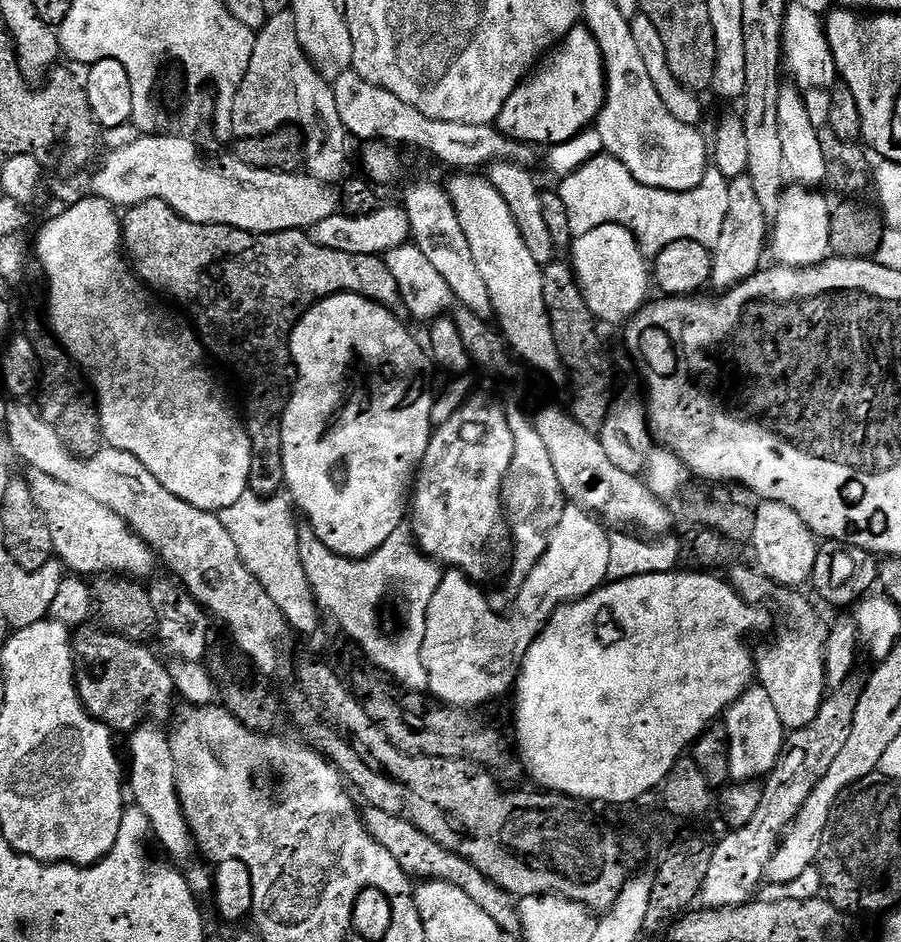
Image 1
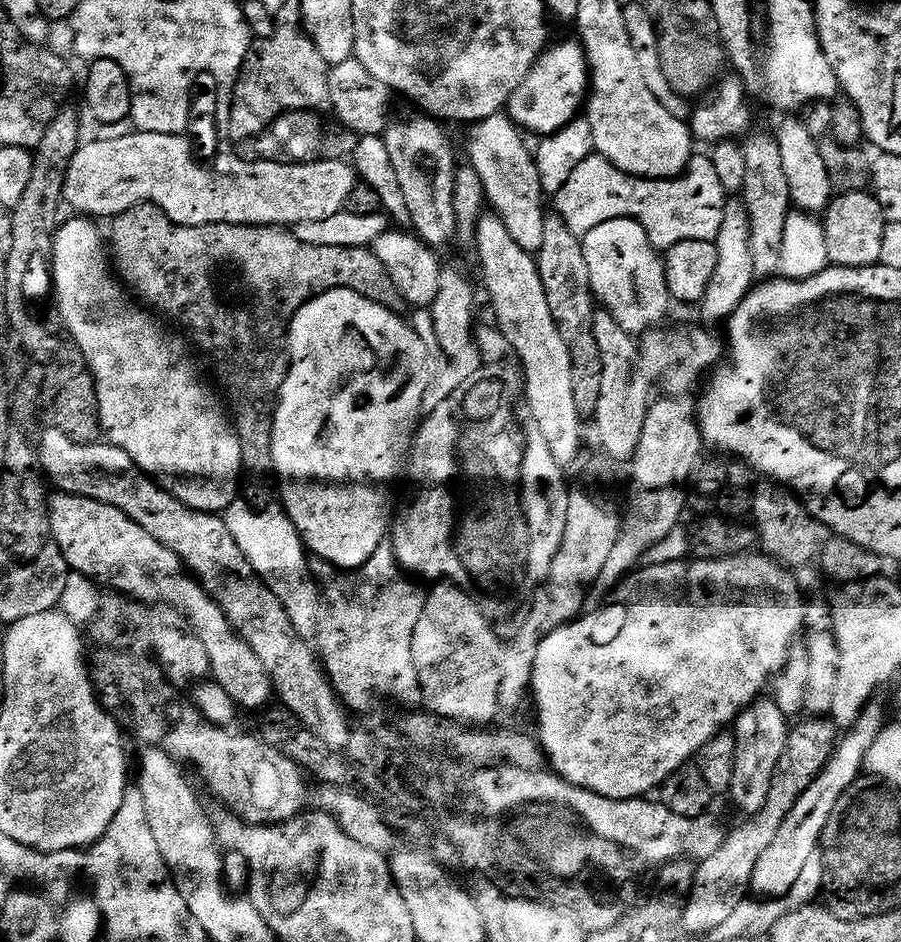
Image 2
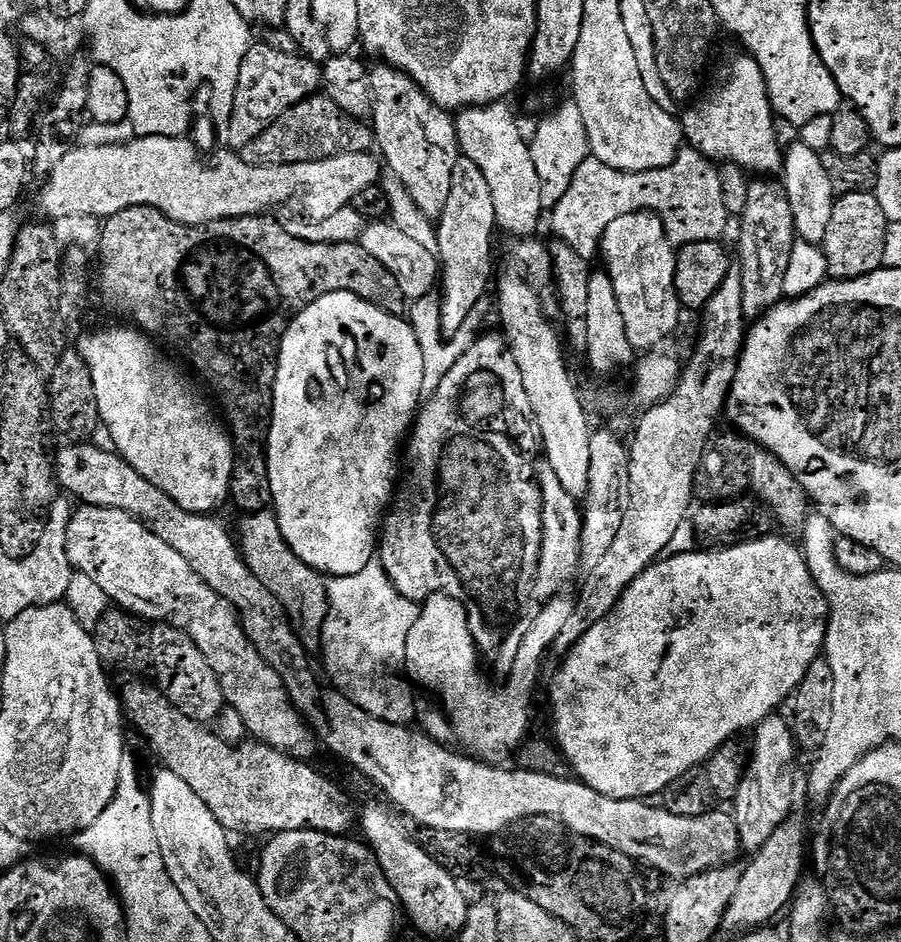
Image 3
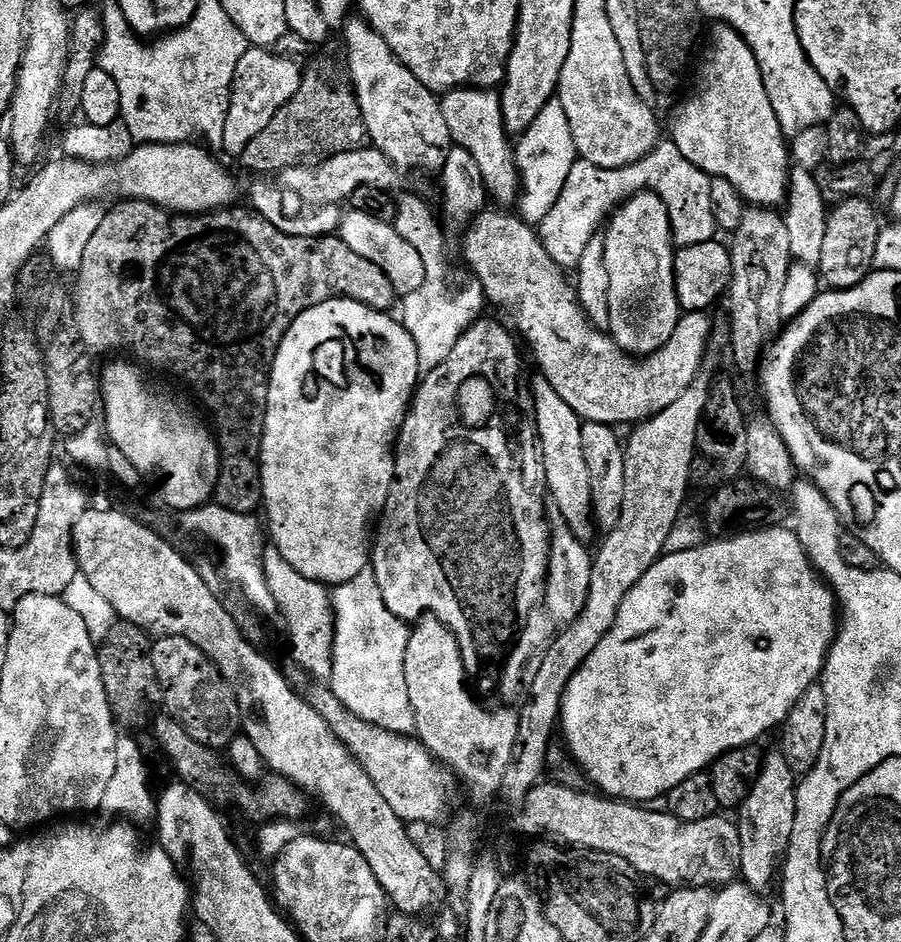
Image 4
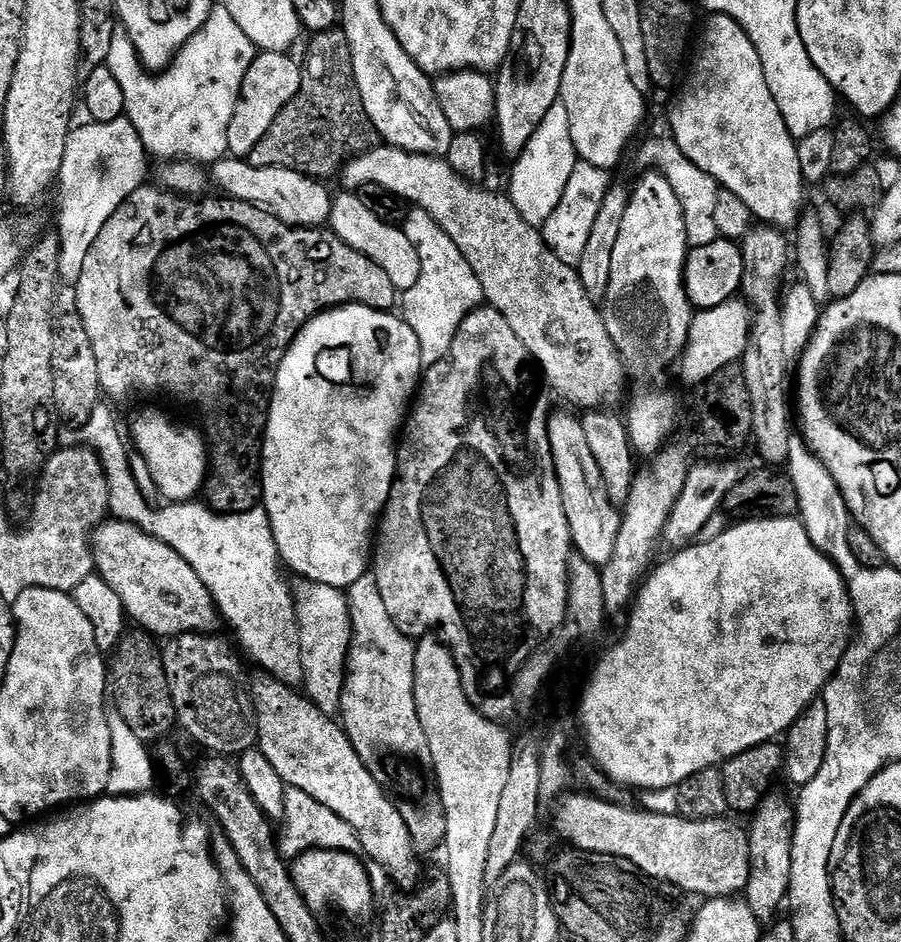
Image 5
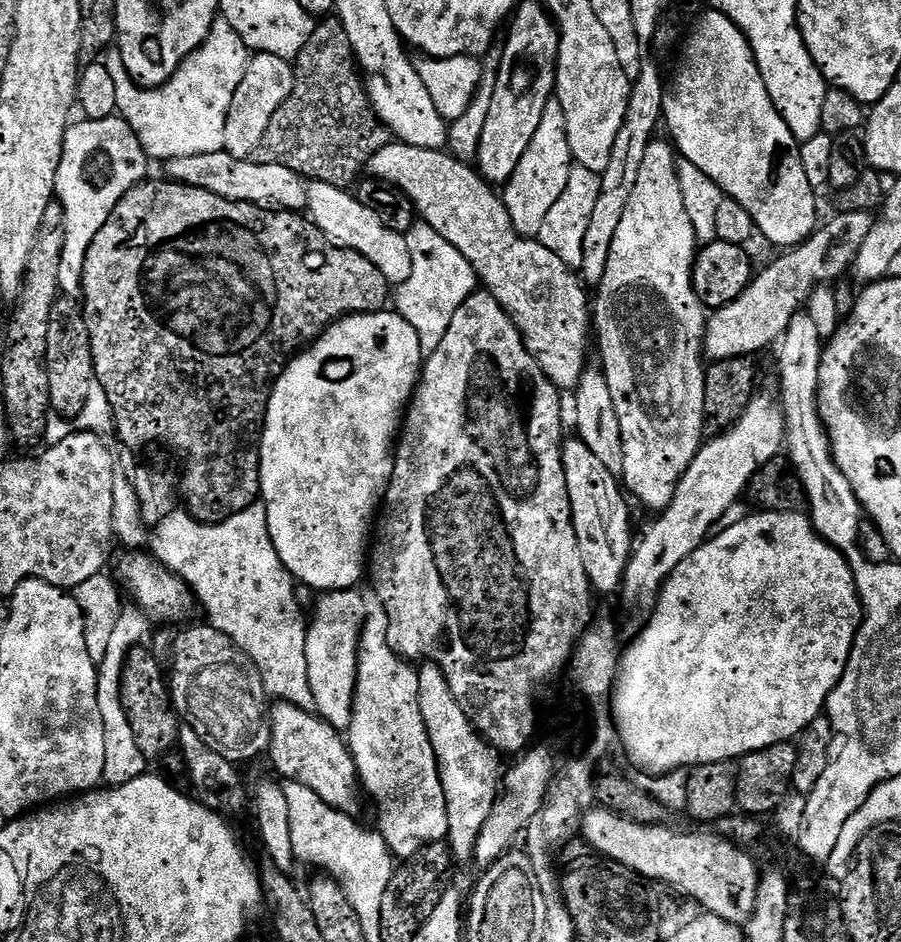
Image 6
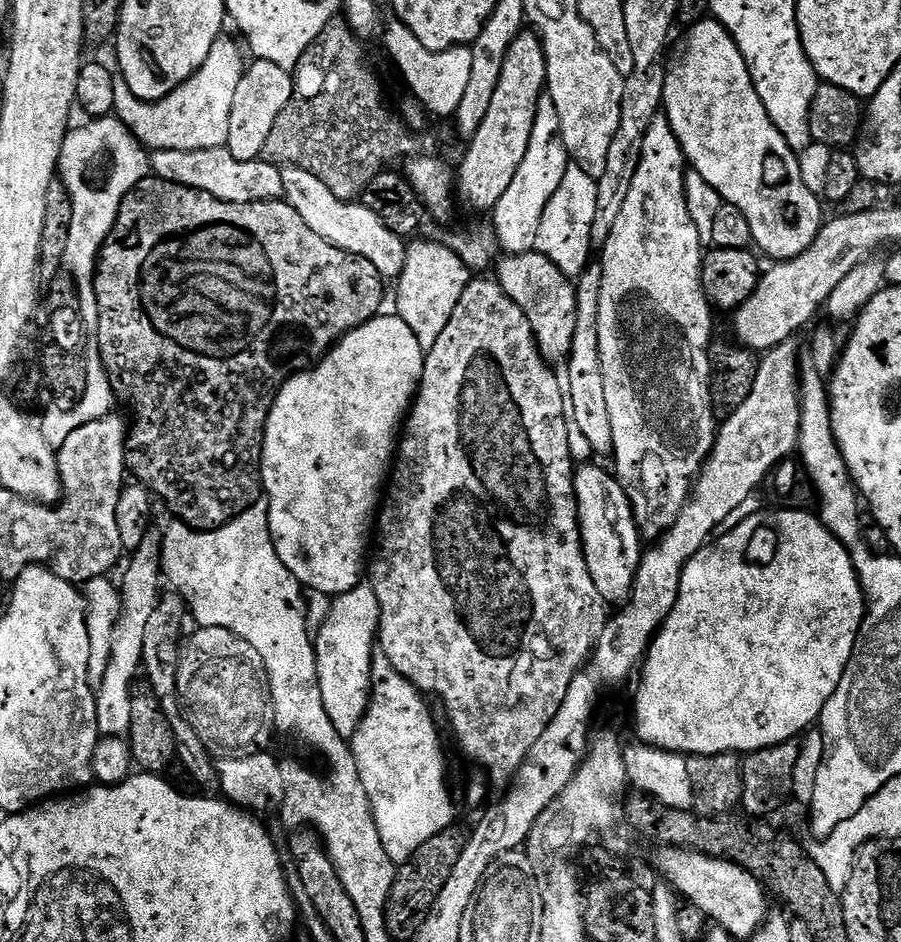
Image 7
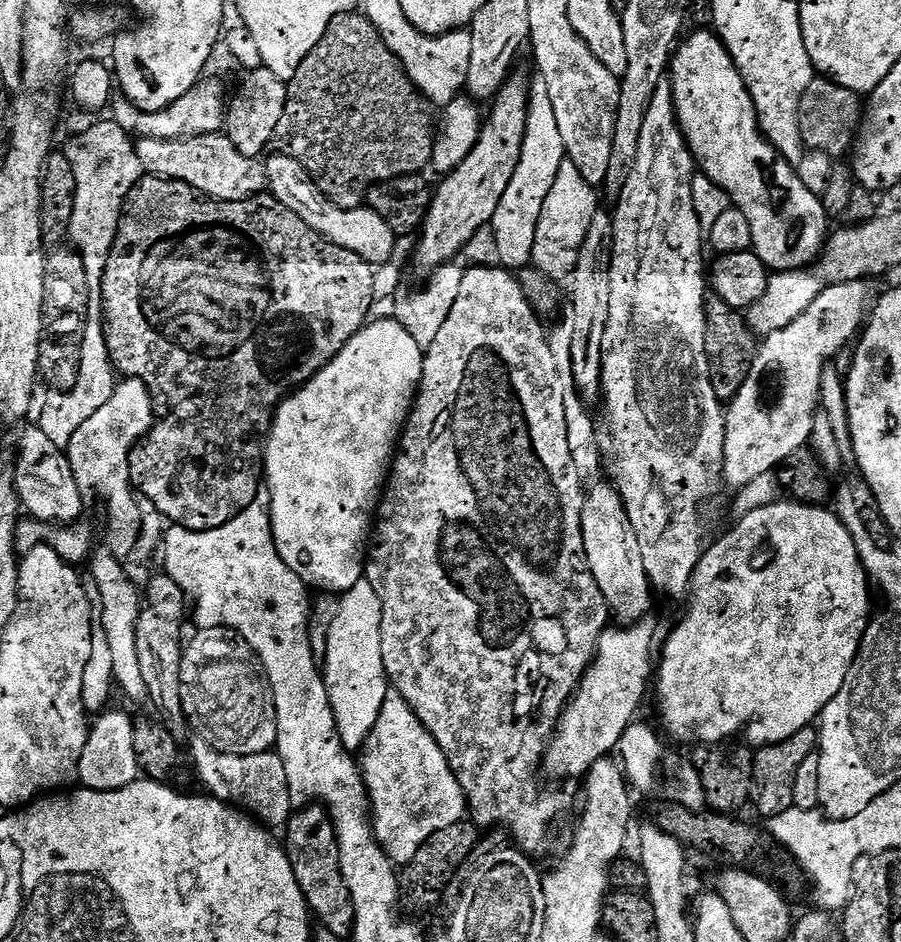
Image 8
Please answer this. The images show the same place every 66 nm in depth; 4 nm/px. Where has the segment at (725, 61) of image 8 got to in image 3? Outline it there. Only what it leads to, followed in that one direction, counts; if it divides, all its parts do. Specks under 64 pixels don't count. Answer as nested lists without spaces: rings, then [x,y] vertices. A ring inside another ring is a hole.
[[[755,55],[736,56],[726,61],[717,70],[706,92],[707,88],[691,105],[693,108],[682,116],[683,139],[713,162],[734,164],[748,174],[779,173],[782,168],[782,144],[780,148],[776,141],[777,121],[768,98],[766,78]]]

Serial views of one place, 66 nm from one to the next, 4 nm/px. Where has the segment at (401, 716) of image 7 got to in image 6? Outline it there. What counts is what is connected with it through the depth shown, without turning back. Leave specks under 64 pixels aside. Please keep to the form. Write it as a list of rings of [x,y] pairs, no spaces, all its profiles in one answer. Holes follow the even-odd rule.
[[[369,599],[367,605],[368,612],[364,616],[364,629],[360,635],[360,658],[352,721],[346,733],[346,743],[356,763],[359,783],[380,807],[378,831],[388,843],[388,851],[397,861],[403,862],[418,854],[418,850],[447,837],[446,794],[442,790],[442,778],[434,746],[430,746],[430,734],[426,730],[426,722],[422,720],[422,706],[418,698],[420,673],[409,661],[396,653],[394,646],[390,646],[386,610],[379,600]]]

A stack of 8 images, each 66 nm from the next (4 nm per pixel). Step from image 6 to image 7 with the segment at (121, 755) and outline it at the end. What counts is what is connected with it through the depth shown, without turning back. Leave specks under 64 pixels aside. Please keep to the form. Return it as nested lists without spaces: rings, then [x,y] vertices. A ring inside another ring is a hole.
[[[145,542],[131,553],[132,561],[124,572],[124,581],[119,581],[118,589],[122,603],[120,619],[114,628],[112,639],[112,653],[110,662],[106,666],[106,678],[95,689],[96,713],[100,735],[104,738],[124,738],[130,730],[130,710],[132,709],[132,679],[142,672],[144,659],[142,658],[142,638],[146,638],[146,622],[150,622],[150,614],[154,614],[157,602],[162,595],[161,559],[163,543]]]

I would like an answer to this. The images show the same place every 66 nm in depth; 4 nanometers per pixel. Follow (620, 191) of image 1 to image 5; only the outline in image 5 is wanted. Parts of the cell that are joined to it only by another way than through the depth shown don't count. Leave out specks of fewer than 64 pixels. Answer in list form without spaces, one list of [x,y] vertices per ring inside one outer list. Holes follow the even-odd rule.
[[[671,138],[646,141],[640,148],[640,156],[644,159],[645,169],[661,172],[666,182],[674,186],[674,194],[678,194],[678,202],[682,202],[682,214],[688,231],[688,247],[707,246],[709,242],[717,240],[718,226],[714,223],[714,206],[718,203],[718,194],[722,189],[716,179],[706,174],[706,170],[698,170],[698,166],[694,166],[694,162],[690,162],[690,158],[682,154],[676,141]],[[578,162],[574,166],[574,174],[570,174],[570,182],[566,182],[566,194],[562,194],[562,202],[558,202],[558,210],[550,214],[544,224],[542,235],[544,241],[550,246],[566,266],[579,269],[582,262],[582,250],[586,250],[586,241],[590,238],[590,229],[594,226],[594,218],[598,216],[598,209],[602,206],[602,198],[606,196],[614,180],[610,178],[609,169],[590,166]]]

